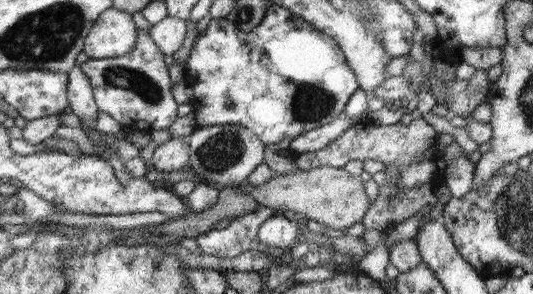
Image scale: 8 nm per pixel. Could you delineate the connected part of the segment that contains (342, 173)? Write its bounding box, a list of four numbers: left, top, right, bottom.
[241,168,373,231]

